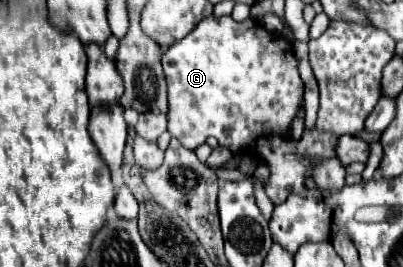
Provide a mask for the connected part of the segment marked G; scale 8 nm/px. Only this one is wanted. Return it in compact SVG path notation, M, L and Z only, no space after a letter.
M209 17L203 19L187 37L171 45L163 53L163 71L167 77L167 93L169 93L169 133L177 137L187 149L197 149L205 143L207 137L219 139L219 143L233 153L249 147L255 141L255 153L269 165L271 177L265 193L269 199L279 205L283 203L289 193L305 193L305 177L311 173L311 159L325 159L333 157L333 145L337 137L331 133L305 133L299 143L285 141L285 133L299 111L303 99L303 81L297 71L297 61L293 57L293 47L279 35L273 37L271 33L263 31L251 19L237 23L231 17Z

